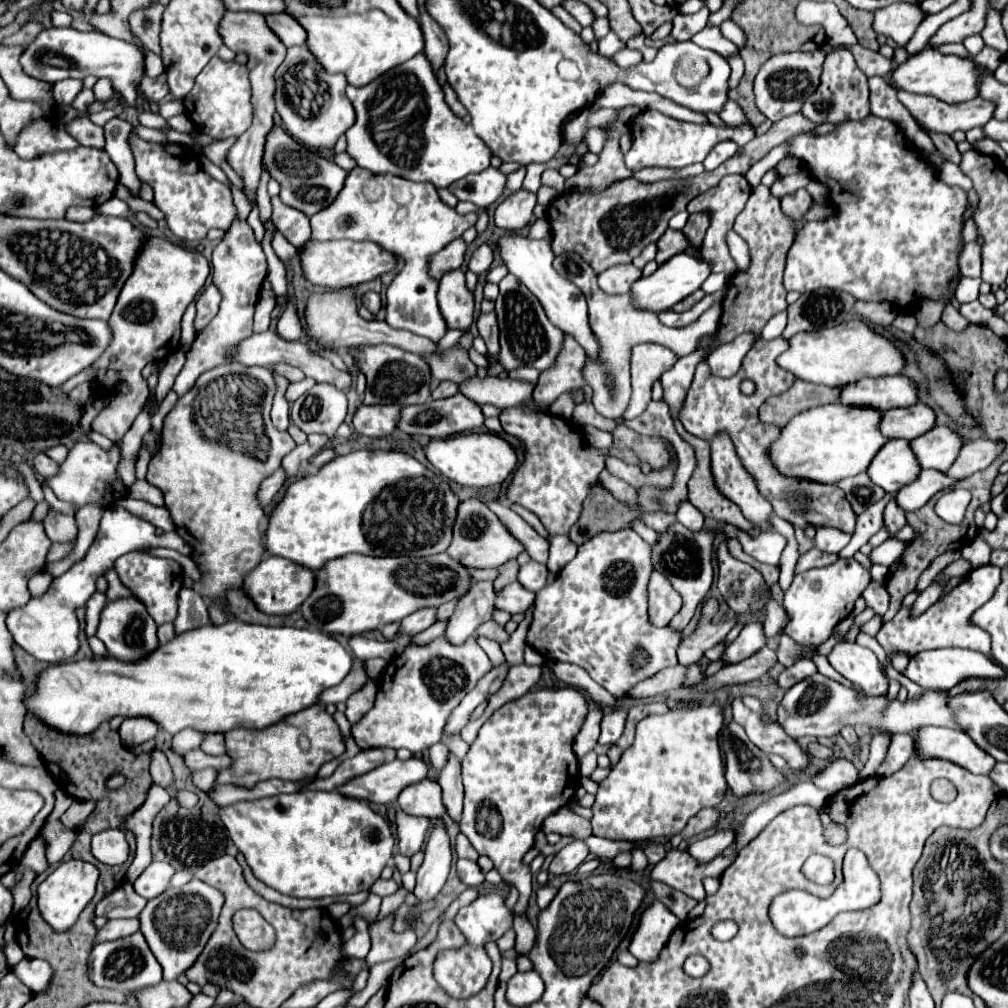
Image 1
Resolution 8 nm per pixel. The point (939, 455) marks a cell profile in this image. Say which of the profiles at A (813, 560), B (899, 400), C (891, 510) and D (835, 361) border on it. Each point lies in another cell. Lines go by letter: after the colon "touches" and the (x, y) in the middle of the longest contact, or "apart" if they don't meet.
A: apart
B: apart
C: apart
D: apart

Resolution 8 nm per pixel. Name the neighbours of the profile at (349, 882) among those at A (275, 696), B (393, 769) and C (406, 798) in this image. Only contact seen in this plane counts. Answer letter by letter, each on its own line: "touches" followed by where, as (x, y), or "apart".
A: apart
B: touches (353, 798)
C: apart

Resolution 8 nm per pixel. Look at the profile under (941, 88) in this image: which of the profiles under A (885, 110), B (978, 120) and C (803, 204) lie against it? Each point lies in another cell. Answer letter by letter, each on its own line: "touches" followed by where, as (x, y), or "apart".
A: touches (891, 85)
B: touches (936, 96)
C: apart

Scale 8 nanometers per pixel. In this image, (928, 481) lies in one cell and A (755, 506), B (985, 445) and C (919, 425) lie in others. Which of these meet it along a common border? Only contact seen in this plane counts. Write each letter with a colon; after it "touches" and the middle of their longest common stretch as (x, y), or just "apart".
A: apart
B: touches (949, 476)
C: apart

